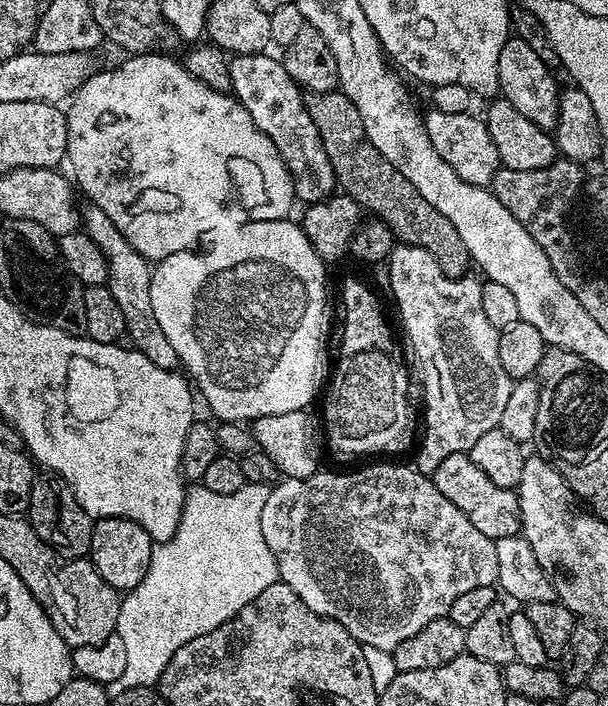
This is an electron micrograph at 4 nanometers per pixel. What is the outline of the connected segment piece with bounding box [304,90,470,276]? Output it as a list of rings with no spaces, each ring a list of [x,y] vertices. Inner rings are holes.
[[[342,91],[310,92],[304,97],[306,110],[310,110],[310,118],[314,118],[314,126],[318,126],[318,134],[322,134],[322,146],[326,146],[326,158],[330,158],[330,166],[334,166],[337,185],[343,195],[354,198],[365,213],[373,212],[373,217],[392,231],[393,237],[402,244],[416,244],[424,248],[442,266],[448,276],[462,276],[469,271],[470,261],[466,245],[458,238],[458,230],[414,186],[410,181],[366,138],[366,130],[362,126],[362,117],[354,107],[354,102],[346,98]]]

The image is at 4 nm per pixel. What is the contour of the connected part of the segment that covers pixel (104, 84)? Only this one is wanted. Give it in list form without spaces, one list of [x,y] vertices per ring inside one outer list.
[[[132,54],[120,64],[120,68],[112,68],[109,72],[98,70],[77,92],[72,93],[70,103],[66,108],[68,118],[68,154],[67,163],[72,163],[76,171],[74,184],[81,193],[84,192],[91,204],[98,206],[110,217],[110,222],[126,234],[126,242],[138,250],[149,262],[165,260],[170,254],[178,254],[195,249],[205,239],[206,234],[211,234],[218,228],[236,228],[251,220],[282,220],[289,215],[288,212],[294,205],[292,191],[292,175],[288,167],[282,162],[274,142],[266,138],[258,126],[254,126],[254,118],[246,114],[244,107],[236,101],[236,97],[218,90],[210,90],[210,86],[202,86],[198,78],[194,78],[184,68],[179,59],[171,60],[168,54]]]

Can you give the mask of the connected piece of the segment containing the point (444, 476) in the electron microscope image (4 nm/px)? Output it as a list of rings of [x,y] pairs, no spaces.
[[[459,452],[450,454],[450,458],[442,458],[438,470],[430,475],[434,486],[438,486],[438,490],[442,490],[442,494],[446,494],[446,498],[450,498],[450,502],[454,502],[454,506],[458,506],[458,510],[462,510],[470,522],[474,522],[475,528],[486,534],[486,538],[496,541],[498,538],[510,538],[521,531],[520,503],[515,491],[494,486],[494,482],[490,482],[490,478],[486,478],[486,474],[474,466],[469,453]]]

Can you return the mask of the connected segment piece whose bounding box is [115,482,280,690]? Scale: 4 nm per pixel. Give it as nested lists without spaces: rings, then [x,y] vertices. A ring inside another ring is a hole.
[[[247,482],[242,486],[242,490],[237,490],[234,494],[214,494],[214,490],[206,490],[202,486],[192,486],[185,491],[178,530],[169,540],[159,541],[153,547],[150,554],[150,566],[146,570],[146,578],[142,578],[142,582],[138,582],[138,586],[134,586],[131,592],[127,593],[120,601],[116,635],[120,636],[123,644],[126,645],[126,670],[122,670],[122,678],[118,678],[115,682],[117,689],[130,690],[131,688],[159,685],[160,675],[164,673],[170,658],[174,658],[174,654],[181,646],[202,634],[210,634],[210,630],[214,630],[225,624],[230,618],[234,618],[234,614],[238,614],[238,610],[242,610],[242,606],[254,602],[254,598],[258,598],[258,594],[262,594],[262,590],[266,590],[266,586],[275,584],[280,580],[278,562],[262,534],[262,506],[266,506],[269,491],[270,488],[267,484],[249,484]]]

